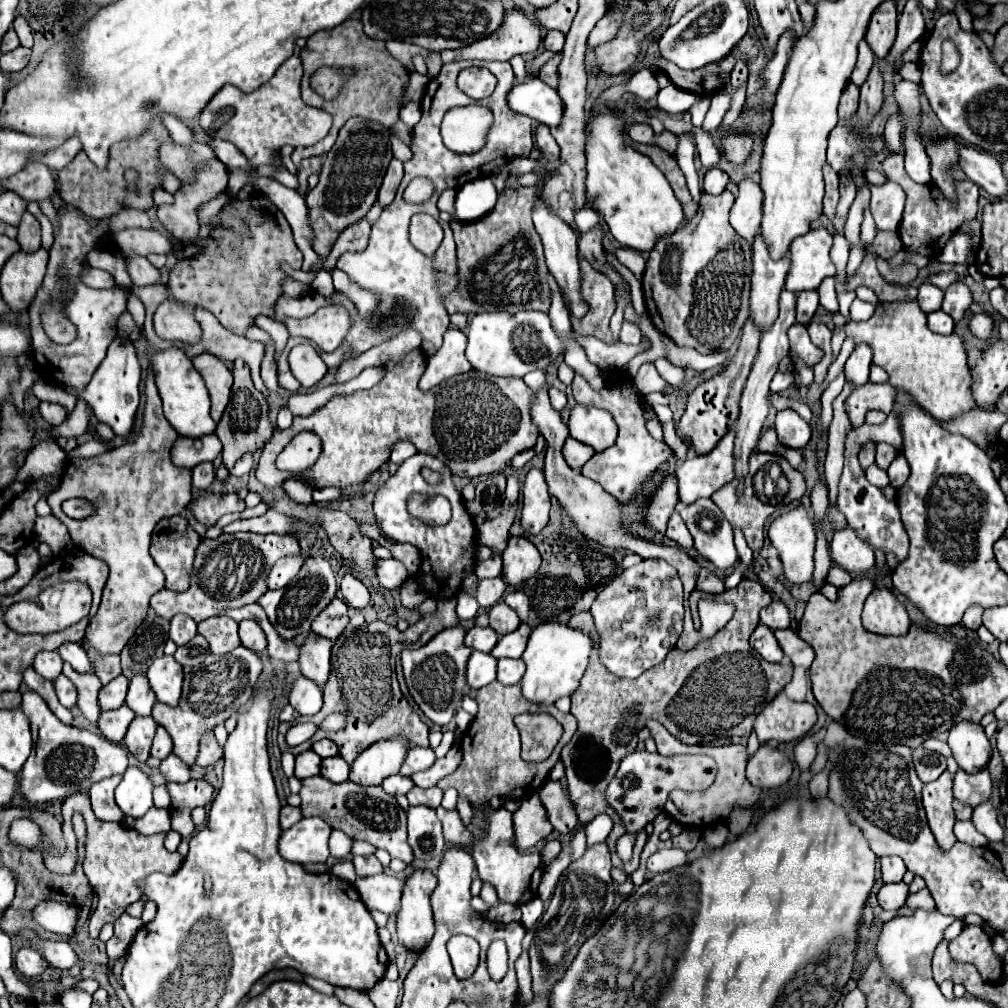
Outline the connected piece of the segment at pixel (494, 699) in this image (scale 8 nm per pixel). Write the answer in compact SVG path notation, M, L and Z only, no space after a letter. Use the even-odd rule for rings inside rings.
M498 681L478 689L476 703L478 703L478 715L474 717L474 725L470 723L460 745L462 763L452 775L444 777L438 783L438 787L442 789L454 787L458 795L464 797L472 807L484 807L490 801L490 797L510 797L510 795L524 797L540 791L560 755L550 755L542 763L504 763L504 759L520 759L520 735L512 719L518 713L542 713L542 711L548 713L548 707L536 707L536 703L528 703L518 685L506 687ZM468 739L470 739L470 751L468 751Z

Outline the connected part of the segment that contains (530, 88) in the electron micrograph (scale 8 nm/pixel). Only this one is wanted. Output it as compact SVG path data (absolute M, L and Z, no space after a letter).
M538 77L516 83L506 99L514 113L528 115L530 119L546 123L548 127L556 127L562 119L562 103L558 93L544 85Z

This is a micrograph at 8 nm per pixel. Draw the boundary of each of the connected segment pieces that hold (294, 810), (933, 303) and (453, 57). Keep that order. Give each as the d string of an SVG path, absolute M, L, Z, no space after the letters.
M290 805L282 807L282 811L280 811L280 825L282 825L282 829L292 827L292 825L298 823L300 819L302 819L302 811L300 811L300 807L290 807Z
M922 283L920 285L920 293L918 293L918 305L924 313L932 313L932 311L938 311L940 305L942 305L942 295L944 291L938 289L936 285L932 283Z
M512 11L504 15L502 27L488 39L476 41L468 47L442 51L442 63L452 63L460 59L480 59L480 61L508 61L514 55L532 53L538 49L542 37L540 27L522 11Z

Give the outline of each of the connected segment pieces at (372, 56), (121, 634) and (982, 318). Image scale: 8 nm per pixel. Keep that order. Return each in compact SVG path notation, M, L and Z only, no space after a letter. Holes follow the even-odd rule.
M356 17L346 19L344 23L340 23L340 27L334 27L330 31L316 31L312 37L308 37L306 47L300 51L300 59L304 65L304 77L300 83L300 91L302 91L302 101L310 107L321 108L332 115L332 127L328 135L315 145L309 147L297 147L292 153L292 163L296 165L296 169L300 169L300 161L306 157L319 156L330 151L336 141L338 131L342 129L342 125L350 119L350 117L366 117L370 121L378 121L384 129L390 131L390 139L394 145L394 155L400 161L408 161L412 157L410 145L406 145L402 139L398 139L396 135L392 135L392 125L398 119L398 111L404 103L404 95L406 95L406 87L410 81L410 71L404 63L400 63L398 59L394 59L384 41L380 39L370 39L368 35L364 35L362 31L362 21ZM322 65L338 65L338 67L356 67L358 75L354 79L350 79L338 99L332 101L324 101L322 97L318 97L312 89L310 89L310 75L322 67Z
M148 367L144 425L134 443L124 443L98 457L72 459L66 467L60 487L48 495L52 513L68 527L76 547L100 557L110 567L102 603L86 629L86 641L98 653L120 653L136 627L144 621L150 597L164 589L164 573L152 561L148 547L156 523L164 517L184 513L192 499L190 469L176 467L170 461L172 443L178 439L176 429L162 413L162 401L154 385L154 371ZM72 497L86 497L98 505L98 513L86 519L70 519L62 511L62 503Z
M974 313L974 315L968 317L968 329L974 337L988 339L994 331L994 321L986 313Z

